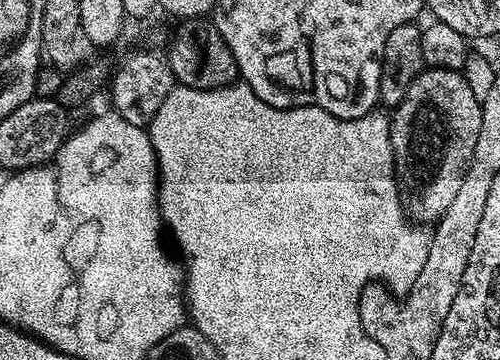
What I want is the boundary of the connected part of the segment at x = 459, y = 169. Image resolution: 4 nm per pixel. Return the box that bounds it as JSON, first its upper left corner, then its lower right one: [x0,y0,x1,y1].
[390,69,482,225]

